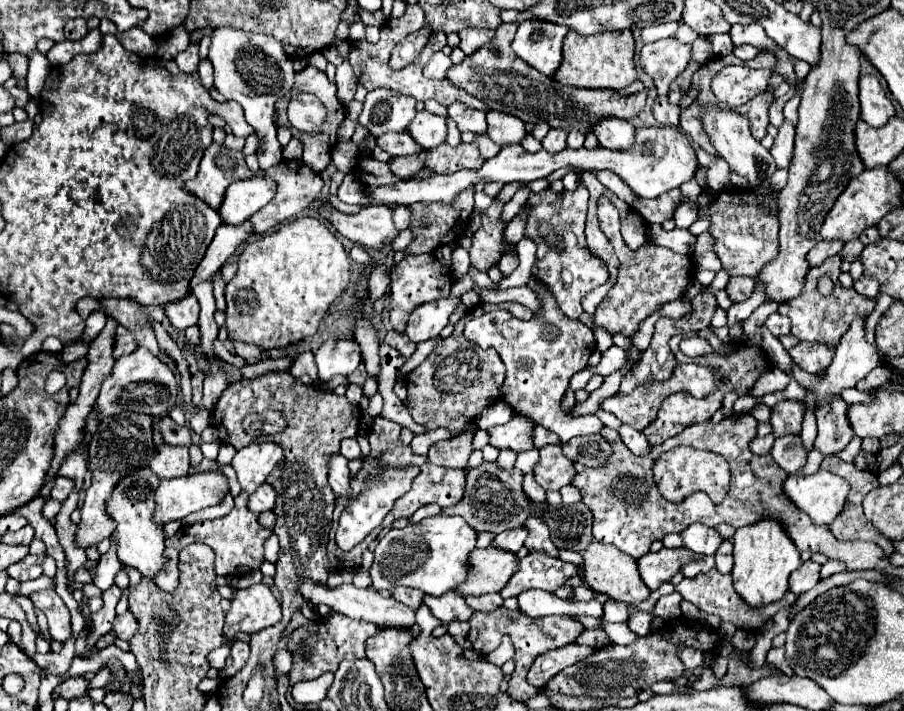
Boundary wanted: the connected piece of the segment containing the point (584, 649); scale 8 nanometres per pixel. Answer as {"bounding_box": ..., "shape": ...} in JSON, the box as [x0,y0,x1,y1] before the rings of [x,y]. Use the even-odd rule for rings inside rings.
{"bounding_box":[527,644,595,688],"shape":[[[567,644],[563,648],[555,648],[555,650],[549,650],[547,654],[541,654],[529,674],[527,674],[527,680],[533,684],[533,686],[539,686],[543,688],[545,682],[549,678],[553,678],[557,672],[561,672],[563,668],[575,664],[575,662],[581,662],[583,658],[587,658],[589,654],[593,654],[595,648],[591,646],[581,646],[581,644]]]}

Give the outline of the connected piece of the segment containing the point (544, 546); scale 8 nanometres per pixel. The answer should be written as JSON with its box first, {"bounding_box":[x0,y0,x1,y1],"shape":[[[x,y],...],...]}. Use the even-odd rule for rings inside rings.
{"bounding_box":[525,514,559,556],"shape":[[[531,514],[531,516],[527,518],[527,524],[525,524],[525,526],[529,528],[529,536],[527,536],[527,542],[525,542],[525,546],[527,546],[529,550],[545,550],[547,554],[559,556],[559,554],[557,554],[557,548],[555,548],[555,544],[553,544],[553,540],[551,540],[549,526],[547,526],[537,514]]]}

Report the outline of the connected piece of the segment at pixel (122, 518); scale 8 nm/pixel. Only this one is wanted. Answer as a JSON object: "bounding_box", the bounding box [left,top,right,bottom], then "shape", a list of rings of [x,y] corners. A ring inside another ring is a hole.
{"bounding_box":[109,468,167,578],"shape":[[[149,468],[143,470],[135,470],[135,474],[129,474],[127,478],[123,478],[123,482],[119,482],[119,486],[115,488],[115,494],[109,502],[109,514],[111,518],[115,518],[117,528],[115,534],[111,536],[111,540],[117,540],[117,556],[123,562],[123,566],[135,568],[139,570],[143,576],[147,578],[155,578],[161,570],[165,570],[167,566],[167,556],[165,556],[165,530],[163,524],[157,524],[153,520],[153,512],[155,512],[155,488],[159,486],[159,478],[155,478],[155,474],[151,474]]]}

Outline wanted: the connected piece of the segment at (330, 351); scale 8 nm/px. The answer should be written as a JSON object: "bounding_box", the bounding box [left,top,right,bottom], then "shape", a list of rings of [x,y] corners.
{"bounding_box":[315,340,361,382],"shape":[[[329,340],[315,352],[321,382],[329,382],[335,376],[349,376],[361,362],[361,348],[357,342]]]}

